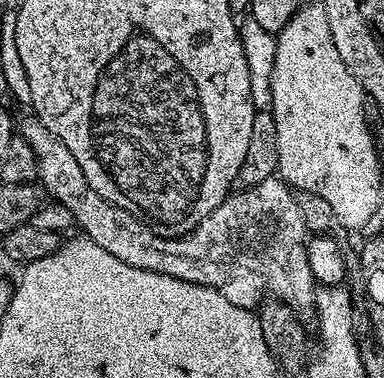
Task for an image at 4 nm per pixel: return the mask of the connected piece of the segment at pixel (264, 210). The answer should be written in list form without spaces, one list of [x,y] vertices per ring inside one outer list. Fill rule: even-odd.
[[[28,115],[21,121],[20,137],[25,140],[35,153],[37,160],[37,176],[42,190],[49,193],[54,202],[67,211],[71,211],[76,228],[84,236],[92,239],[107,255],[115,255],[123,263],[131,267],[139,267],[143,271],[155,271],[159,275],[171,275],[175,279],[183,279],[187,283],[206,285],[219,295],[223,295],[235,307],[243,307],[250,311],[256,310],[266,298],[282,301],[287,307],[296,311],[312,310],[315,300],[315,282],[307,257],[307,230],[303,223],[303,215],[299,215],[299,203],[294,190],[276,176],[267,178],[258,185],[238,188],[230,192],[224,203],[207,219],[200,221],[191,233],[181,237],[162,237],[154,227],[142,218],[131,215],[123,207],[115,207],[107,203],[87,183],[87,175],[83,175],[83,167],[75,163],[75,155],[63,147],[63,143],[36,116]]]

